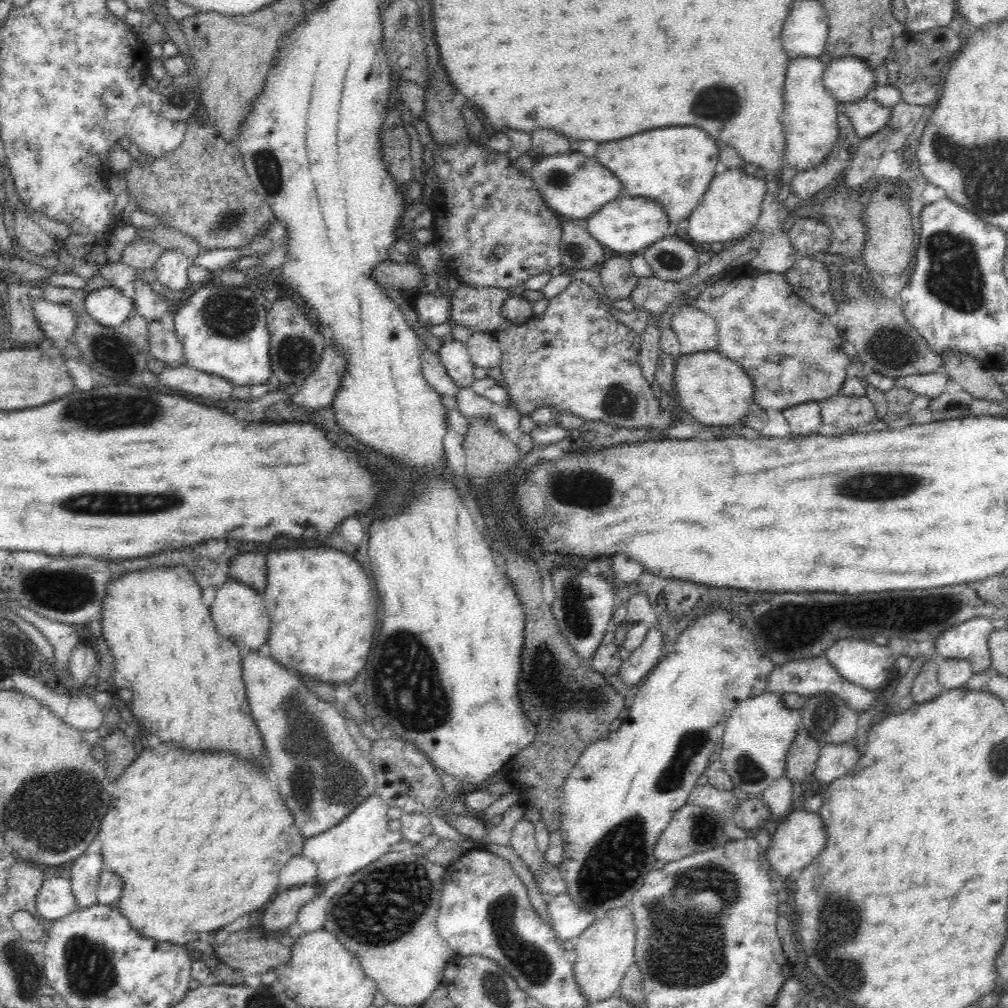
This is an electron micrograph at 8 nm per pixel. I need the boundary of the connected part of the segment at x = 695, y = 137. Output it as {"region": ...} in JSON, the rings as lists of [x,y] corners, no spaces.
{"region":[[[668,126],[600,143],[595,157],[618,177],[623,190],[632,197],[654,198],[663,206],[669,223],[678,224],[687,220],[715,177],[719,145],[698,126]]]}

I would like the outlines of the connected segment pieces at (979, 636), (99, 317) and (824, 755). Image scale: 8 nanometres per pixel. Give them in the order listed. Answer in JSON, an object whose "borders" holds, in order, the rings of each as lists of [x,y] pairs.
{"borders":[[[[986,617],[970,618],[956,626],[950,626],[933,640],[938,659],[963,658],[975,668],[975,672],[991,668],[988,636],[994,631],[992,621]]],[[[102,287],[86,295],[81,307],[104,327],[118,329],[135,309],[134,299],[126,298],[116,287]]],[[[826,744],[822,746],[813,776],[820,784],[831,784],[847,774],[861,758],[853,744]]]]}

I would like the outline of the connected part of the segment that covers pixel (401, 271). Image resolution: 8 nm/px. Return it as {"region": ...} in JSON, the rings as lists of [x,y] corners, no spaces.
{"region":[[[412,259],[408,264],[393,261],[382,262],[374,268],[374,281],[382,287],[405,291],[423,292],[426,290],[427,275],[421,266]]]}

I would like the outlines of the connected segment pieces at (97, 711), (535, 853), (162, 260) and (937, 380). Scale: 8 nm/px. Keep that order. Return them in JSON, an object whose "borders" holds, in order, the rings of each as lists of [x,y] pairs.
{"borders":[[[[77,692],[70,695],[63,721],[80,732],[98,730],[104,726],[109,728],[104,721],[103,708],[94,702],[91,695],[82,695]]],[[[520,820],[514,828],[512,828],[510,844],[514,848],[516,854],[526,862],[529,870],[534,874],[534,879],[540,888],[543,872],[546,868],[544,855],[540,852],[535,839],[535,824],[528,820]]],[[[165,249],[158,257],[153,278],[172,291],[182,291],[187,285],[188,268],[191,261],[180,249]]],[[[938,366],[934,372],[928,374],[909,374],[908,376],[898,376],[893,379],[893,387],[907,388],[916,391],[921,396],[929,399],[940,397],[946,391],[949,381],[947,370],[943,366]]]]}

